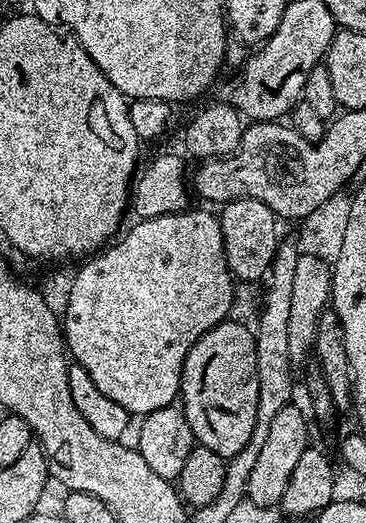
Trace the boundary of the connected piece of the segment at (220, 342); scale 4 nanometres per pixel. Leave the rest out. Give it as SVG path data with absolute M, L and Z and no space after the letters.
M231 323L210 328L191 347L179 383L181 407L196 441L225 458L249 448L258 402L255 333L243 324Z

